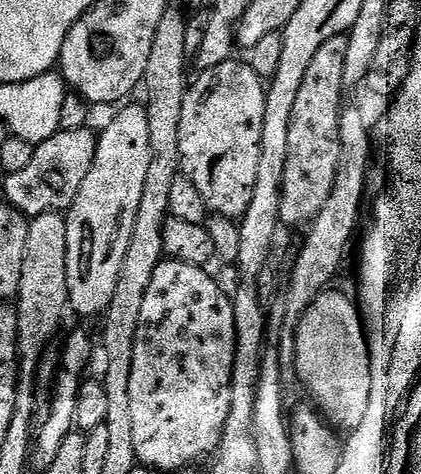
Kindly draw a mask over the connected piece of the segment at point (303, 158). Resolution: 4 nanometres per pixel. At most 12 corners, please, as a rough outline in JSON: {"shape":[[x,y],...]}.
{"shape":[[347,35],[316,52],[288,124],[283,227],[312,223],[340,161]]}

